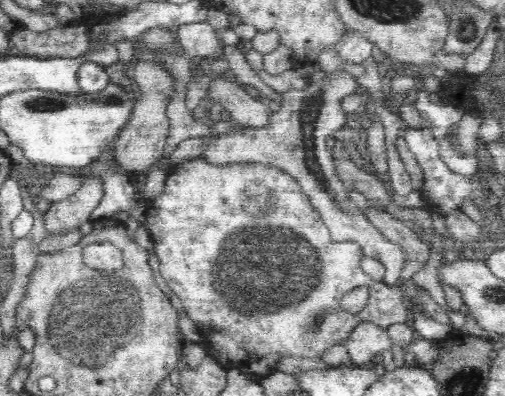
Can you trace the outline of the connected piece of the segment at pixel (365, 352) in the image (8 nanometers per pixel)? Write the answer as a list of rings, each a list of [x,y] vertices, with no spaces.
[[[361,322],[361,325],[357,325],[350,332],[344,345],[349,350],[353,364],[357,364],[358,367],[369,367],[375,356],[391,348],[391,337],[386,329],[371,322]]]

